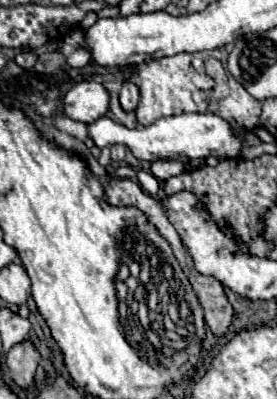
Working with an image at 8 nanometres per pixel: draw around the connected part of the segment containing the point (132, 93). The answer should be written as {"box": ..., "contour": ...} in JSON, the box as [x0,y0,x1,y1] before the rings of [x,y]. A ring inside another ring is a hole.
{"box":[120,81,138,111],"contour":[[[124,81],[123,85],[126,85],[126,89],[120,93],[120,103],[122,103],[124,111],[132,111],[138,105],[138,89],[136,89],[135,84],[129,81]]]}

